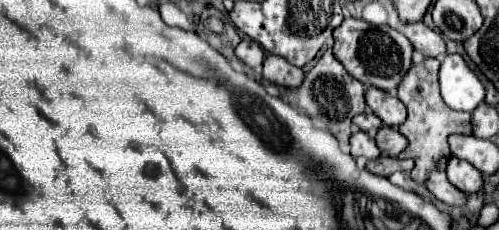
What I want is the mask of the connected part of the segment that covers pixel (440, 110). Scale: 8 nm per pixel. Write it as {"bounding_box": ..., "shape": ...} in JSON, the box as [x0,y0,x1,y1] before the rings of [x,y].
{"bounding_box":[398,58,472,184],"shape":[[[428,58],[422,64],[414,64],[408,70],[408,74],[402,78],[402,84],[398,86],[398,98],[408,108],[408,118],[398,130],[410,142],[408,148],[400,154],[400,158],[412,158],[416,162],[412,170],[412,178],[418,184],[424,184],[430,172],[446,170],[446,164],[450,160],[450,146],[448,146],[450,134],[472,134],[472,126],[470,126],[472,114],[454,112],[444,104],[438,90],[438,68],[440,68],[440,62],[436,58]]]}

